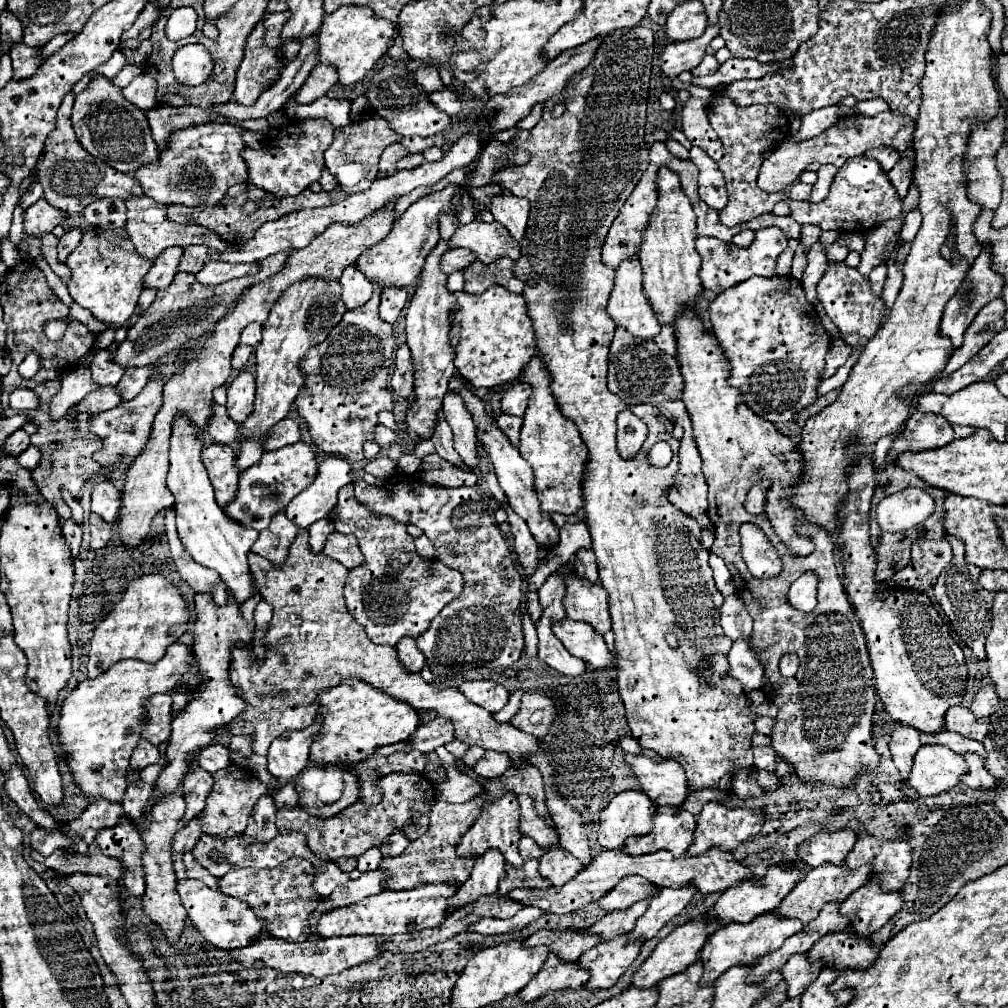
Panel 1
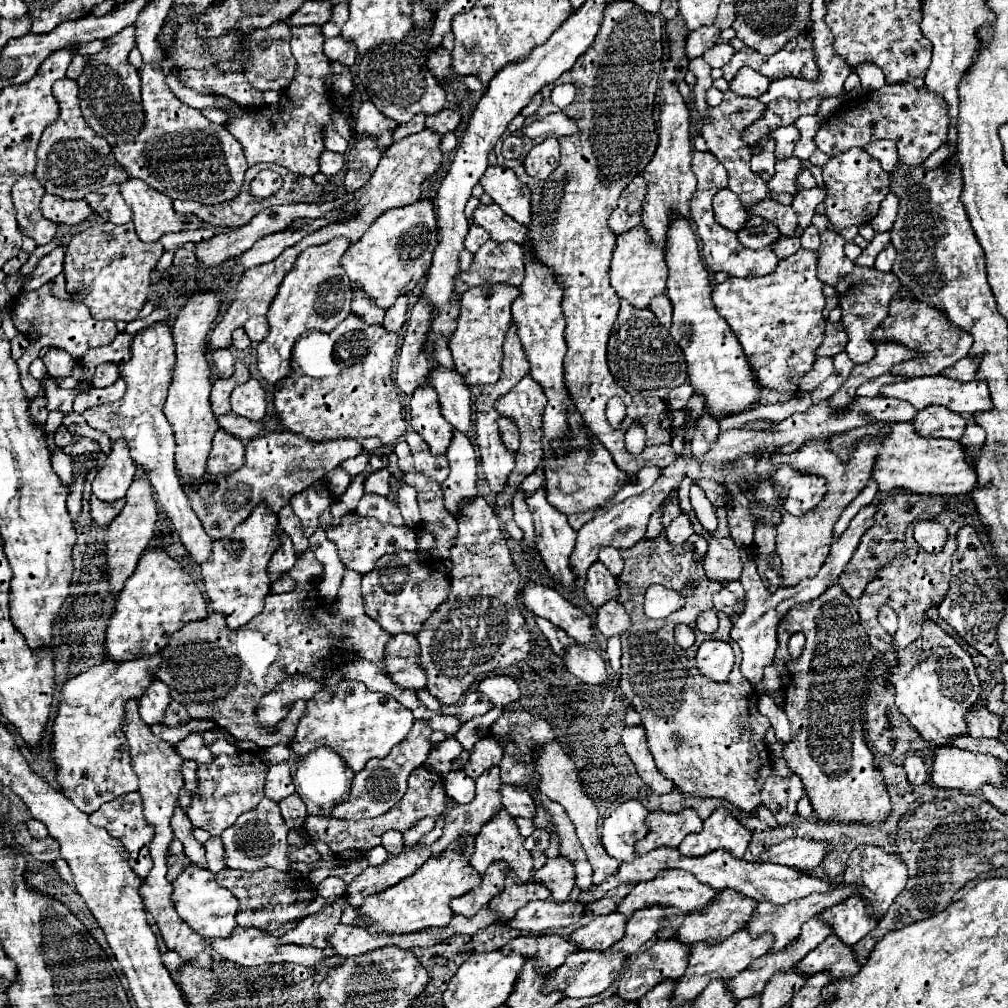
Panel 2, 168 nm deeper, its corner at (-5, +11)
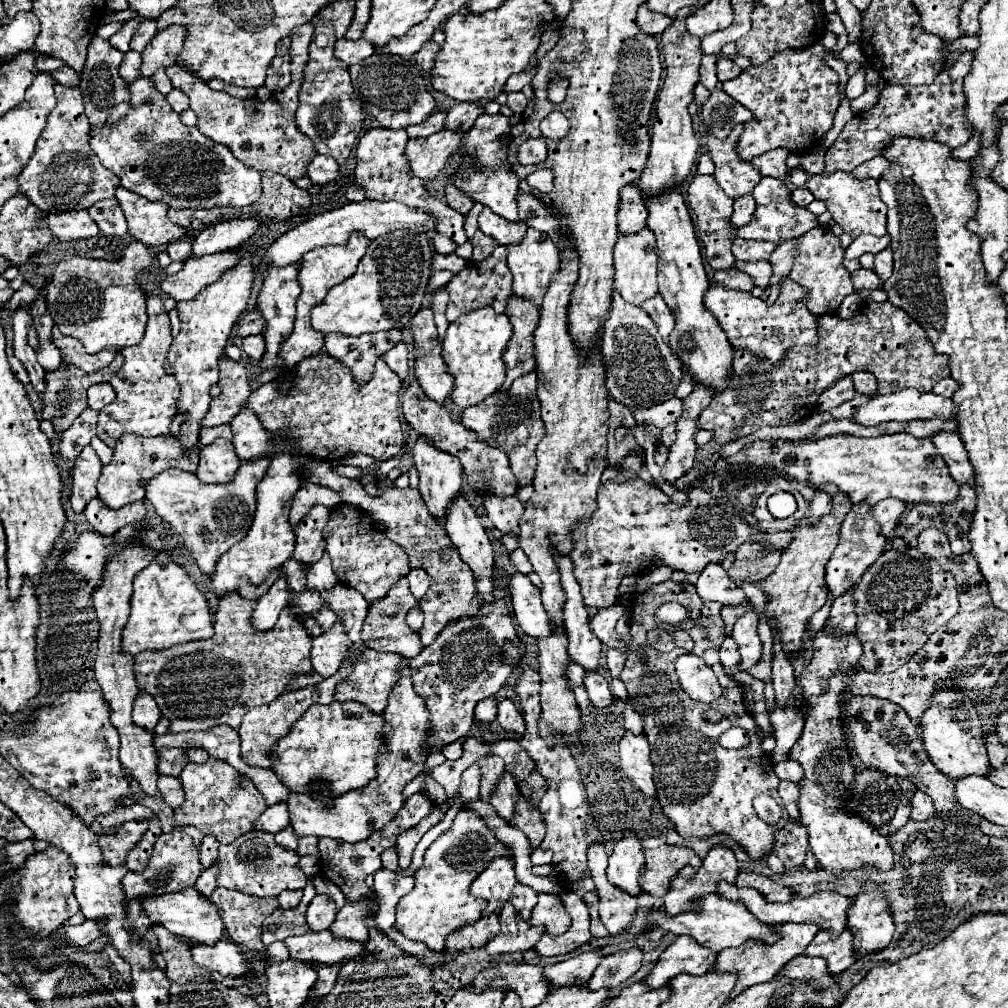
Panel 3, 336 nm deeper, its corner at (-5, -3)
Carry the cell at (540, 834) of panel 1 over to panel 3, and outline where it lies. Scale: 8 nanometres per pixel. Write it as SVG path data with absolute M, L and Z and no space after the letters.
M505 772L505 776L501 778L501 782L497 784L497 792L493 792L491 796L491 806L497 810L497 814L503 818L503 820L511 820L513 818L513 812L515 812L515 806L517 806L517 800L519 798L519 788L513 780L513 776L509 776Z

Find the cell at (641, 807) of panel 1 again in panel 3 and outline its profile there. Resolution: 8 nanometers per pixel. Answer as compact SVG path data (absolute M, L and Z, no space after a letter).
M625 832L621 840L615 842L613 854L609 856L607 878L611 884L617 884L621 890L629 894L639 894L639 876L643 872L645 854L641 848L641 840L635 832Z

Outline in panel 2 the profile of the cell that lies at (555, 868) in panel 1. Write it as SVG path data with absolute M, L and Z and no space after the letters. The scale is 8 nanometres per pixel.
M567 858L547 860L547 864L537 870L531 880L547 886L555 902L569 902L569 894L575 886L575 866Z

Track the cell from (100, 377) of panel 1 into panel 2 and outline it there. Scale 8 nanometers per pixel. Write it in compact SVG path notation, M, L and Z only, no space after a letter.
M99 364L93 376L93 386L95 388L107 388L119 378L117 364Z

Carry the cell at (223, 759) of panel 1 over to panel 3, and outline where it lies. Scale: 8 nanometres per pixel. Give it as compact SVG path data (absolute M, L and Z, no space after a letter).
M161 748L161 774L179 776L189 762L185 748Z

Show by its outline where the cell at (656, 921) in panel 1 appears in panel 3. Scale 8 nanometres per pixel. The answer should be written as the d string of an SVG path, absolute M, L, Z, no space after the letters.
M629 948L629 950L619 950L615 954L609 954L595 968L587 986L593 990L615 988L641 968L641 960L643 960L643 952L639 948Z

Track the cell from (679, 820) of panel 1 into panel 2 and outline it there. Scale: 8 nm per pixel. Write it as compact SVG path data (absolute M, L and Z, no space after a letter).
M685 808L679 814L665 814L665 812L651 812L647 818L647 826L649 832L643 840L637 842L635 852L647 854L649 850L661 848L661 846L669 846L669 848L677 848L681 844L681 840L687 834L699 832L703 822L697 816L695 810Z

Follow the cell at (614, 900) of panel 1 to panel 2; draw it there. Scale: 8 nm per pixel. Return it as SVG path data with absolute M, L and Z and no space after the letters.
M665 870L655 880L639 882L631 890L631 894L623 898L623 902L619 904L619 912L625 914L625 916L631 916L637 910L641 910L643 906L665 906L665 908L675 906L683 914L691 914L693 910L705 910L705 906L709 902L713 902L715 896L717 896L717 892L711 886L705 886L705 884L697 882L697 878L693 878L693 874L689 874L685 870Z

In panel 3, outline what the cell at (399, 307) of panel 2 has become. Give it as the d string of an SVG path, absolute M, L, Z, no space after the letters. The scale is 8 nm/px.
M397 342L387 354L385 354L385 362L389 364L389 368L393 372L397 372L401 376L401 380L405 380L407 376L407 362L409 362L409 348L405 342Z

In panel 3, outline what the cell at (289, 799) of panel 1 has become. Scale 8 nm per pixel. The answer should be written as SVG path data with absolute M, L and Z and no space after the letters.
M287 826L287 828L279 830L275 834L275 840L277 840L277 844L283 844L289 850L297 850L297 846L299 846L299 836L293 832L293 826Z

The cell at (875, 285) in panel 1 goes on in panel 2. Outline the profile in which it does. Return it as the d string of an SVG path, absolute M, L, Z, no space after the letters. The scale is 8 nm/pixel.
M889 244L885 250L879 252L879 256L875 260L875 268L881 272L891 272L893 262L895 262L895 250L893 250L893 244Z

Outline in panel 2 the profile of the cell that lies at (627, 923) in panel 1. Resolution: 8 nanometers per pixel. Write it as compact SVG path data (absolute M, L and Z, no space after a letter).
M619 912L595 916L587 926L577 928L569 936L569 942L577 944L579 950L607 950L623 936L625 922L627 918Z

